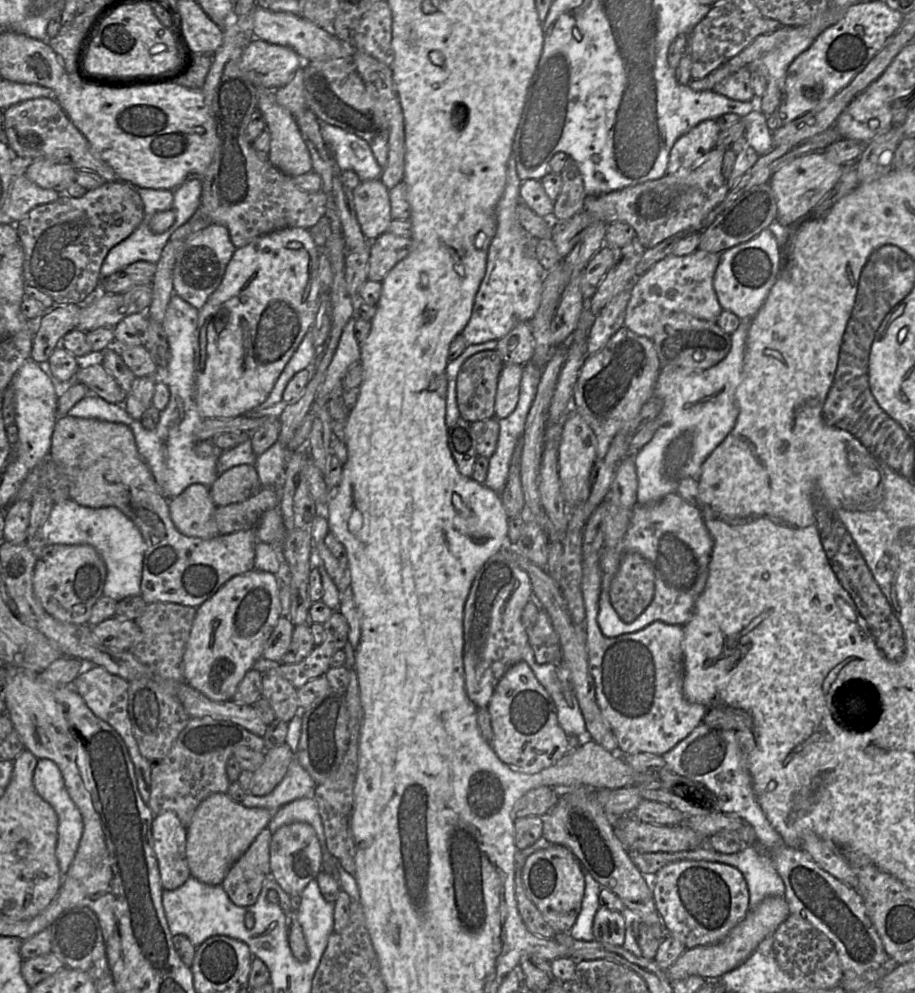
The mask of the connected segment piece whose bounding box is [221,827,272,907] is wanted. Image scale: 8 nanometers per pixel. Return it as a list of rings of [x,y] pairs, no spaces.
[[[269,828],[263,829],[247,851],[233,864],[221,883],[231,901],[239,907],[253,905],[263,883],[271,877],[271,837]]]

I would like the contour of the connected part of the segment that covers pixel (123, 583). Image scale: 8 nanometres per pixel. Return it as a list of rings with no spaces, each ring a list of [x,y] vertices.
[[[72,499],[55,503],[42,527],[46,545],[86,544],[92,546],[106,566],[103,595],[116,601],[141,594],[140,584],[145,543],[139,529],[116,507],[90,508]]]

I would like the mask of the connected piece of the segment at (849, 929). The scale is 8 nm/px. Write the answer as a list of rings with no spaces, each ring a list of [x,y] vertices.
[[[759,844],[756,846],[770,857],[783,880],[784,898],[788,903],[790,915],[798,914],[830,939],[837,951],[843,972],[853,971],[862,975],[884,965],[889,955],[857,890],[823,870],[801,848],[779,846],[766,851]]]

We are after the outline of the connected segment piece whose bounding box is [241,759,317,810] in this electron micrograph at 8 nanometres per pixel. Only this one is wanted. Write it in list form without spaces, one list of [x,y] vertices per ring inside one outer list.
[[[297,759],[290,763],[279,785],[269,794],[254,796],[246,793],[241,804],[246,808],[277,810],[285,804],[303,797],[314,797],[317,784]]]

